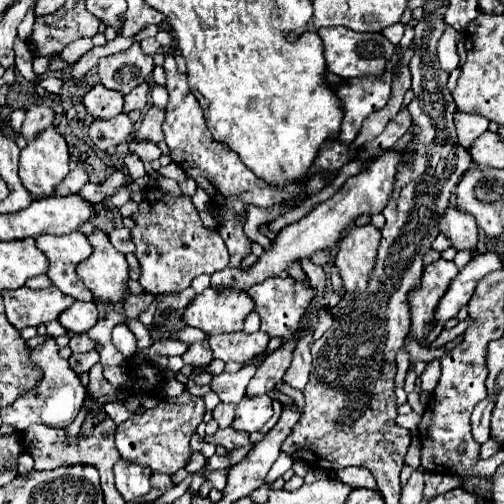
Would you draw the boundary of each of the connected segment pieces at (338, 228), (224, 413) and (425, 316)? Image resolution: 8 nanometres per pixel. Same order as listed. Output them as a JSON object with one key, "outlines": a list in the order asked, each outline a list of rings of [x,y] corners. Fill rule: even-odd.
{"outlines":[[[[392,150],[384,152],[380,158],[376,158],[370,164],[370,168],[366,172],[348,178],[346,184],[340,188],[340,192],[336,192],[332,198],[328,198],[326,202],[318,204],[302,220],[298,220],[298,222],[282,228],[278,232],[278,238],[272,244],[272,248],[266,250],[252,268],[248,268],[248,270],[242,270],[242,268],[224,268],[224,270],[212,274],[210,276],[212,288],[224,286],[224,288],[246,290],[248,286],[252,286],[256,282],[262,282],[262,280],[266,280],[270,276],[282,274],[288,264],[298,262],[302,258],[310,258],[314,252],[334,246],[344,236],[344,230],[348,230],[350,224],[360,214],[378,214],[378,212],[384,210],[384,206],[386,206],[386,202],[388,202],[388,198],[392,194],[394,176],[396,176],[396,168],[398,168],[400,162],[402,162],[402,152],[392,152]]],[[[220,402],[216,408],[214,408],[214,420],[220,424],[220,428],[228,428],[232,424],[232,414],[234,414],[234,404],[224,404]]],[[[442,258],[424,266],[420,286],[416,290],[410,290],[410,294],[408,294],[414,340],[420,342],[432,330],[436,302],[444,296],[444,290],[448,290],[450,282],[456,274],[458,274],[456,264],[446,262]]]]}

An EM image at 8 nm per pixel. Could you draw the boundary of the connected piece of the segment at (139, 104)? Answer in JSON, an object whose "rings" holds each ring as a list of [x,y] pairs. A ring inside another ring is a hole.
{"rings":[[[142,82],[140,86],[136,86],[136,90],[126,94],[124,96],[124,114],[128,114],[130,110],[142,110],[146,104],[148,90],[150,90],[150,86],[146,82]]]}

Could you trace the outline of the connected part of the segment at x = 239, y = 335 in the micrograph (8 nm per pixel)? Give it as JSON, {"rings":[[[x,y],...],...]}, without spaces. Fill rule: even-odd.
{"rings":[[[232,332],[232,334],[216,334],[210,336],[210,350],[214,358],[220,358],[224,362],[236,360],[236,362],[246,362],[256,356],[260,356],[266,350],[268,344],[268,334],[264,332]]]}

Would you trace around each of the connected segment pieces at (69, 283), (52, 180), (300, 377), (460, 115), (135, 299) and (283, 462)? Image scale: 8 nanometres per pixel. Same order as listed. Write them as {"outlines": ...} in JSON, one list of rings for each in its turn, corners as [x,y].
{"outlines":[[[[72,232],[64,236],[36,236],[34,238],[36,246],[44,252],[48,258],[48,272],[46,276],[52,280],[52,286],[58,288],[60,292],[76,298],[76,300],[94,300],[92,292],[80,282],[76,276],[76,264],[88,258],[92,254],[92,246],[86,240],[84,234]]],[[[54,126],[44,128],[20,154],[20,180],[36,198],[50,196],[68,170],[68,146]]],[[[306,334],[304,338],[300,338],[300,346],[296,346],[296,350],[294,350],[294,360],[292,360],[290,368],[286,370],[286,374],[282,376],[282,380],[296,390],[302,390],[308,382],[308,374],[312,368],[310,342],[312,342],[312,334]]],[[[456,112],[454,114],[454,126],[456,126],[456,134],[458,134],[458,144],[468,148],[480,134],[484,134],[488,130],[488,120],[480,118],[478,114],[464,114],[464,112]]],[[[142,292],[142,294],[128,294],[124,298],[124,314],[128,318],[138,318],[150,304],[152,304],[154,296],[148,294],[148,292]]],[[[281,452],[276,462],[270,468],[268,475],[265,478],[265,484],[271,484],[279,477],[283,476],[285,472],[290,470],[294,464],[294,460],[284,452]]]]}

